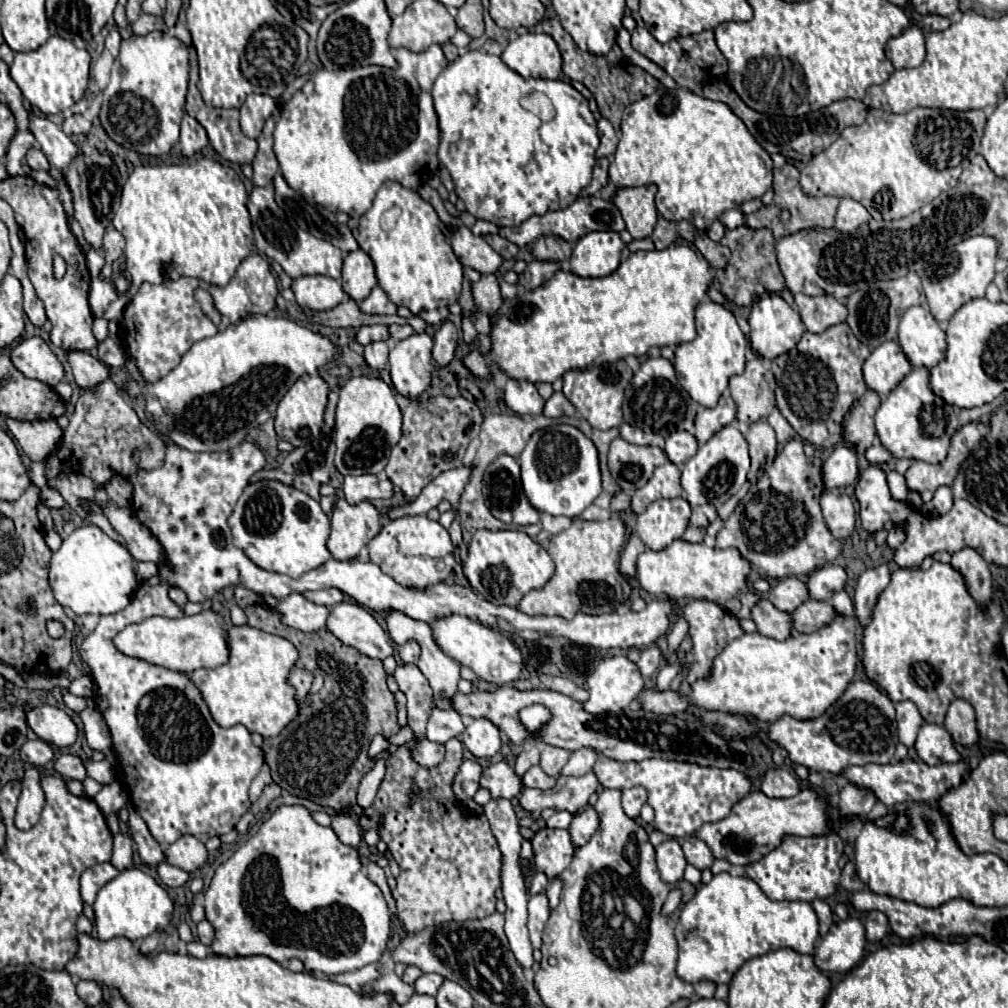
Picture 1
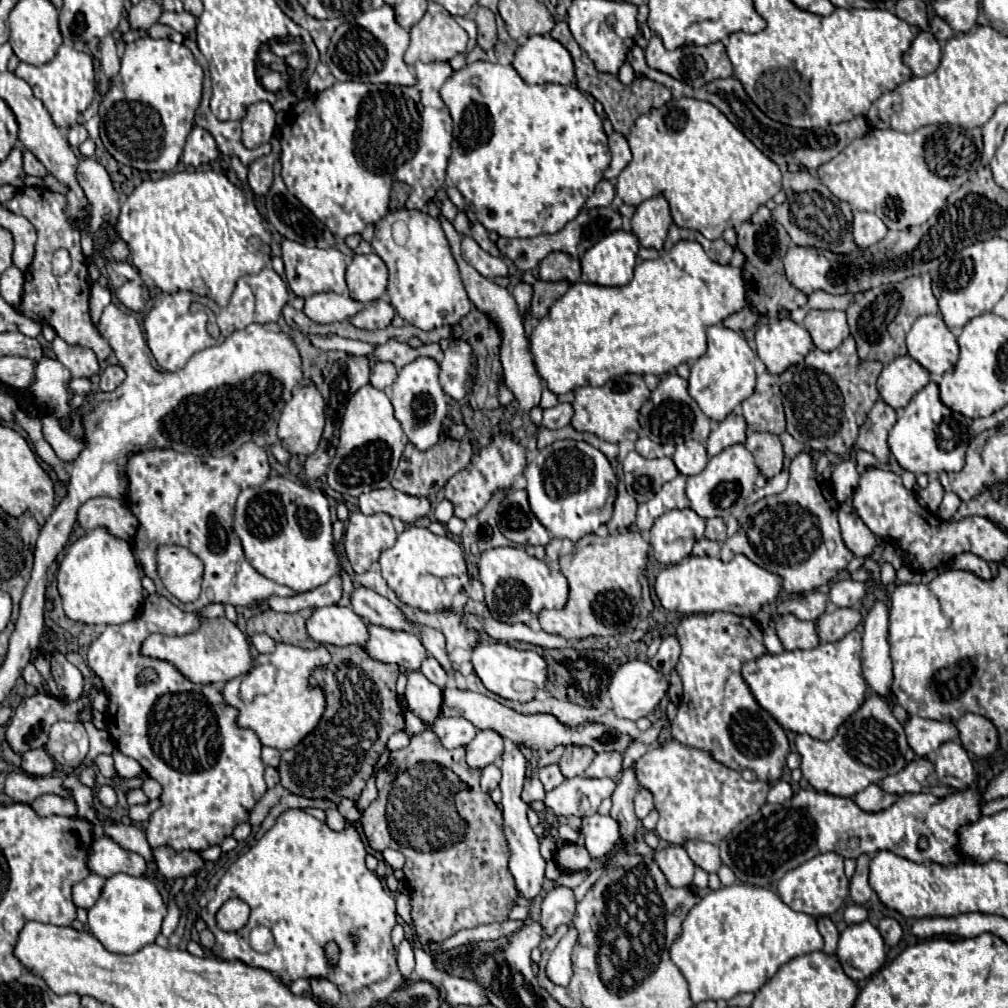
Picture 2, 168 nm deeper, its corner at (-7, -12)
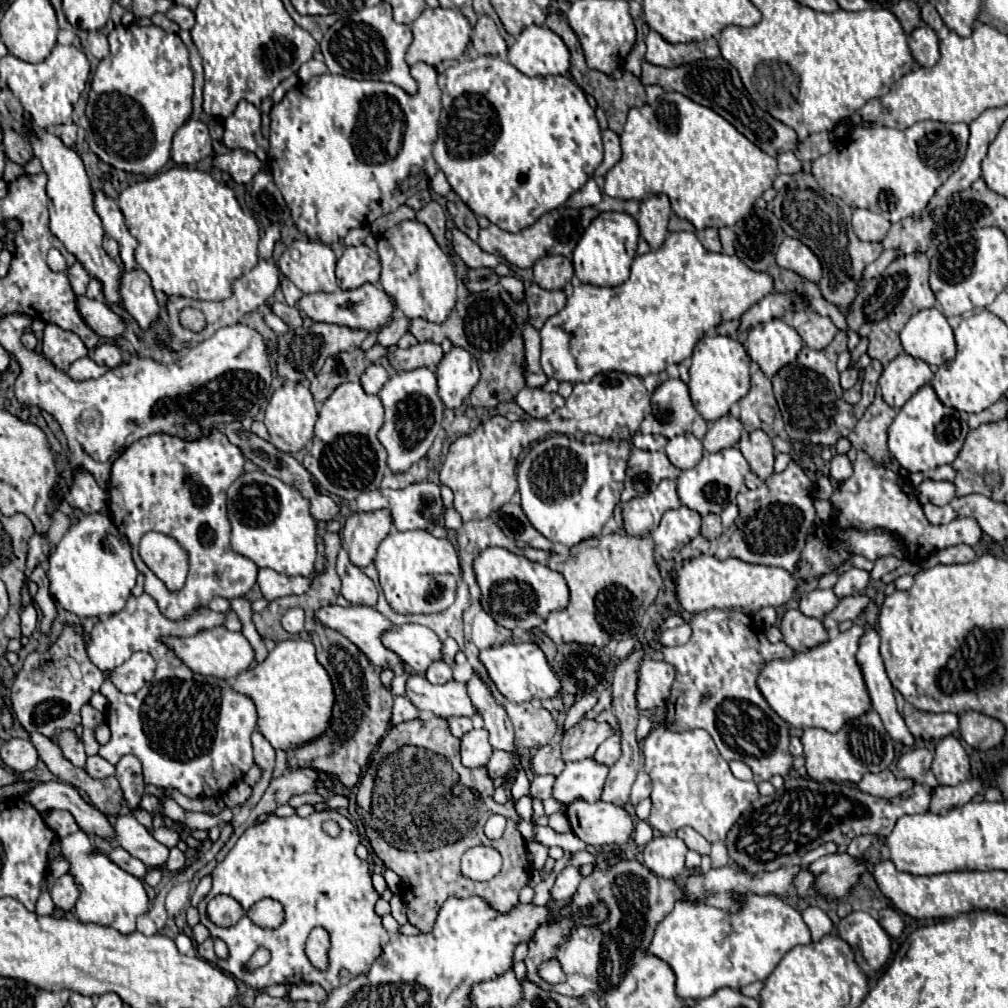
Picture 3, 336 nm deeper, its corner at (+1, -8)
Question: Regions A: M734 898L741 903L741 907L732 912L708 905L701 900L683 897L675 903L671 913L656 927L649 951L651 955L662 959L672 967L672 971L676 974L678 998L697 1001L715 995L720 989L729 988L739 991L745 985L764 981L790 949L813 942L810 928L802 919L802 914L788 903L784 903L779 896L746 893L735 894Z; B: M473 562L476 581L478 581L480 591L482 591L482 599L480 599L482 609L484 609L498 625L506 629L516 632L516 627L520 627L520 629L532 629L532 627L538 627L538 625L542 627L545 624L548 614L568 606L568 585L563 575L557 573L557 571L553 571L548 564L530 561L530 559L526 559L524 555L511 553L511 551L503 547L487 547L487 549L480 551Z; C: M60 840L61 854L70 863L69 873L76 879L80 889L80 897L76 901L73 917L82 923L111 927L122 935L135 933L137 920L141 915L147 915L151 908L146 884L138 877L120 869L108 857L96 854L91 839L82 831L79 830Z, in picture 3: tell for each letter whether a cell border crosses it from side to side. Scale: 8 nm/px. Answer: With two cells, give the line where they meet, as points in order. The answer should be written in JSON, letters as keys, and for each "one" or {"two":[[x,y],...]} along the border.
{"A":"one","B":"one","C":"one"}

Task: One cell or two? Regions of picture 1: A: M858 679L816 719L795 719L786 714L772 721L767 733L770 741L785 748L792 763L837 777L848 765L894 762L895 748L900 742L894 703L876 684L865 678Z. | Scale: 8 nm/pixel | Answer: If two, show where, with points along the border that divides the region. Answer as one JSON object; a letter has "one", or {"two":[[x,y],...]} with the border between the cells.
{"A":"one"}

